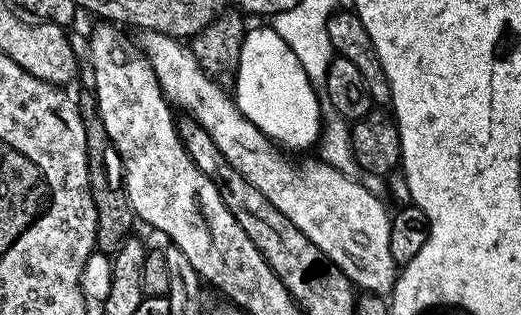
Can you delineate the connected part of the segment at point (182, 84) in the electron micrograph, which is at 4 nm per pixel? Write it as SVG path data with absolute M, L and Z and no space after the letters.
M145 33L143 56L153 67L165 100L170 106L182 109L182 114L197 121L215 141L215 147L255 187L267 195L323 255L337 264L358 290L369 295L392 294L399 267L391 255L391 213L385 210L384 200L361 185L360 180L341 174L320 159L292 165L286 154L263 135L237 109L236 100L220 89L218 82L203 71L192 48L185 49L176 37L162 33Z

